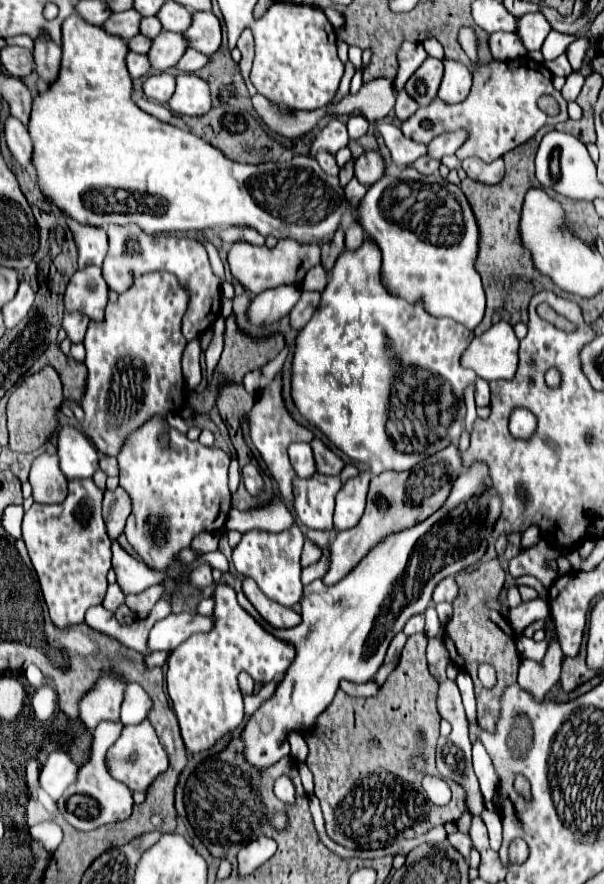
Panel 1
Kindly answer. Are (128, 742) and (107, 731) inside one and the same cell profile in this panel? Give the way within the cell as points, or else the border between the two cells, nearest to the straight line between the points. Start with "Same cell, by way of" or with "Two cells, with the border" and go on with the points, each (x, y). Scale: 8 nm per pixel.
Two cells, with the border (123, 726), (120, 737), (108, 750), (106, 765), (109, 773), (116, 780), (123, 782), (133, 791)

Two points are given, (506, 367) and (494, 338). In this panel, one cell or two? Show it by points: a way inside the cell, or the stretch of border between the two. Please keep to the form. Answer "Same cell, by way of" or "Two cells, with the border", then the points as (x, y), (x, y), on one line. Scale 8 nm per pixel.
Same cell, by way of (497, 353)

